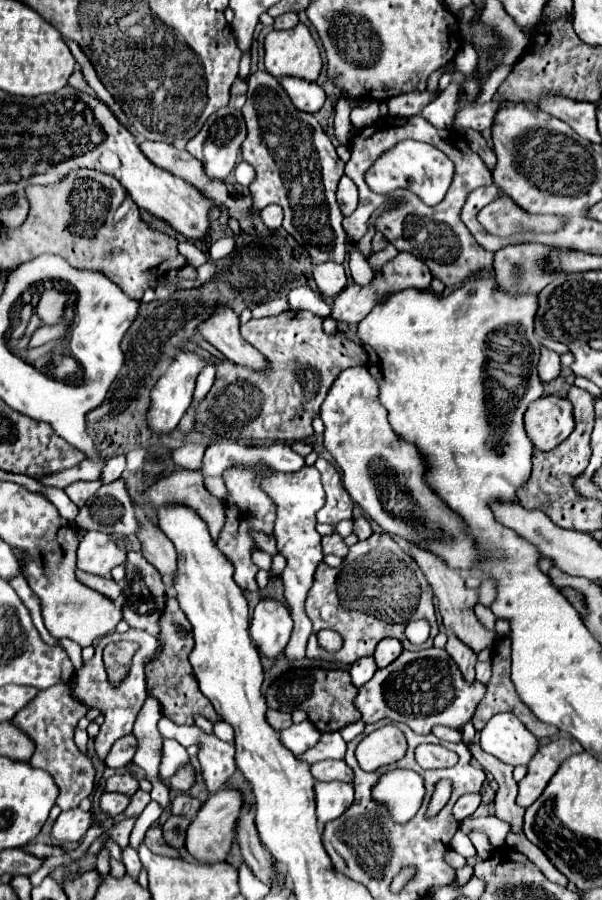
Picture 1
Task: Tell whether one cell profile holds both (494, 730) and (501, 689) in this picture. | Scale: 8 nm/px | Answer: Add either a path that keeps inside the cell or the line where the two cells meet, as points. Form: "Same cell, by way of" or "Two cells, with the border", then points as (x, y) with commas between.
Two cells, with the border (480, 732), (492, 716), (511, 712), (539, 740)

